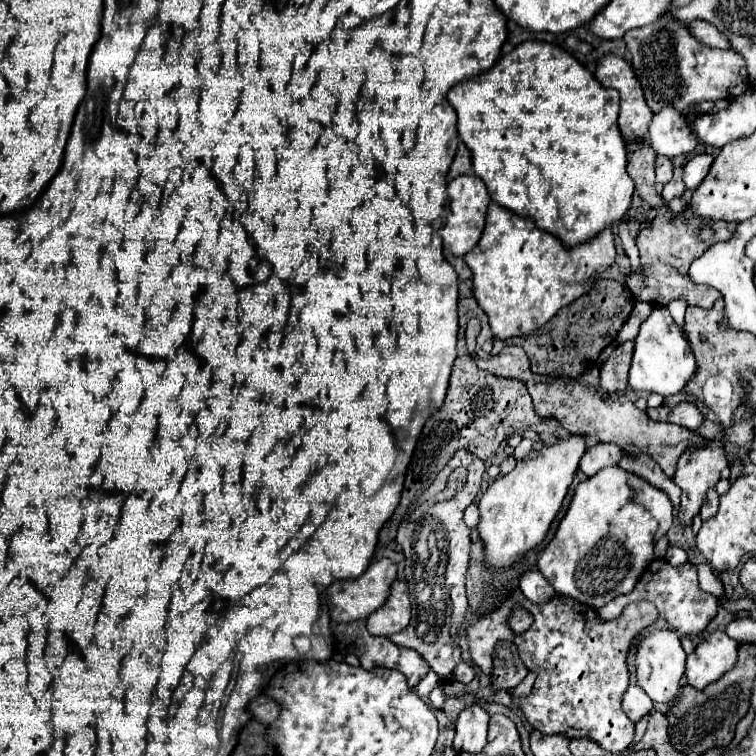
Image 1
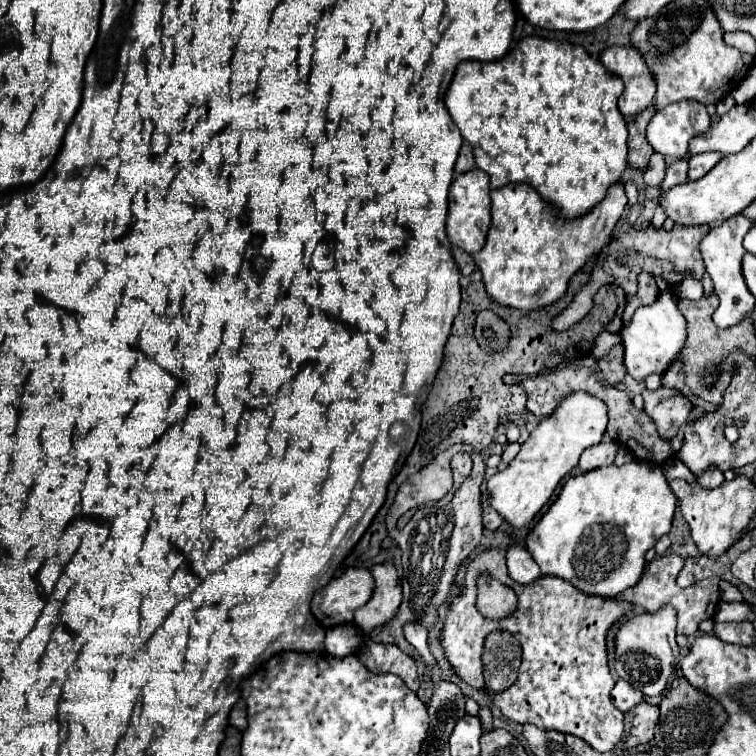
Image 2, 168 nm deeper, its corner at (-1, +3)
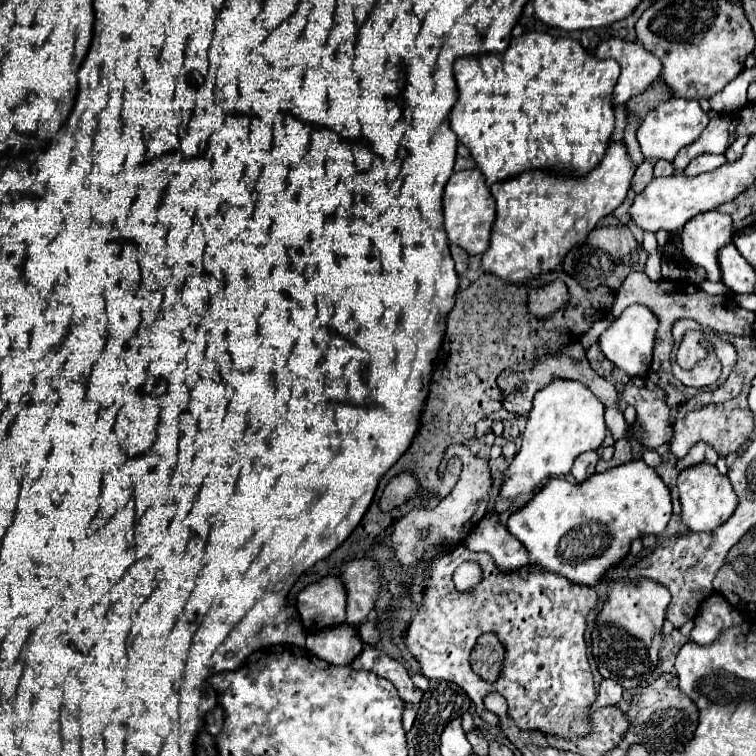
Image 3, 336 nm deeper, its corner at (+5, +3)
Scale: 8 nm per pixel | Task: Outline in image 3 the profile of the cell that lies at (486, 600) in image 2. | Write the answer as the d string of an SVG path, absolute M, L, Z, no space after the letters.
M464 562L454 572L454 584L460 592L470 592L482 582L482 568L478 562Z

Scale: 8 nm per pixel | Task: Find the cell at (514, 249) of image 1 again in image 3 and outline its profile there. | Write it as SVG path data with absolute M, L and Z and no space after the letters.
M610 142L604 160L596 166L596 170L588 172L584 178L568 174L556 176L544 172L528 172L506 182L494 184L490 190L496 200L496 220L490 234L490 246L482 254L482 268L488 274L502 278L504 282L530 282L546 272L552 272L556 266L560 266L568 250L584 242L584 238L594 230L594 226L624 202L632 176L634 166L626 154L626 146L620 142Z

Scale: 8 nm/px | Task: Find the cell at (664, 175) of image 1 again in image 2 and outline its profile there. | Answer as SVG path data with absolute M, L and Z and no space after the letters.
M652 154L648 168L644 170L644 182L646 186L660 186L666 176L666 160L662 154Z

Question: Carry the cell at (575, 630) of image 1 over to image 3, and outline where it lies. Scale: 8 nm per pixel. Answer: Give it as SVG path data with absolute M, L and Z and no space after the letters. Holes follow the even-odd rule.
M462 544L456 546L450 554L438 560L432 560L430 568L424 574L428 584L424 592L424 602L406 632L406 646L412 652L412 656L420 662L422 674L434 680L448 680L458 684L470 696L482 720L486 720L490 726L498 726L500 718L486 710L484 698L490 692L498 692L506 698L508 716L516 722L520 730L540 730L544 734L554 734L568 740L586 738L588 730L592 728L592 722L588 722L588 714L590 714L592 702L596 700L596 682L586 654L584 632L586 632L588 614L600 604L598 594L588 586L572 584L564 576L548 572L538 564L528 564L512 574L500 574L488 552L472 552ZM466 560L476 560L482 566L484 580L472 592L460 594L452 582L452 574ZM490 630L496 632L500 642L504 642L506 646L504 670L494 684L488 684L482 678L478 678L472 672L472 666L468 662L468 656L476 644L476 638Z

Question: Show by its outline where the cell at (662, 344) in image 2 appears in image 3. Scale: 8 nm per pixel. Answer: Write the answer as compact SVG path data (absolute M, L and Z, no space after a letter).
M640 304L628 306L622 312L622 316L616 318L606 332L602 332L600 336L602 352L608 360L612 360L628 376L646 376L650 370L650 362L652 362L656 330L658 330L658 318L652 314L652 310Z

